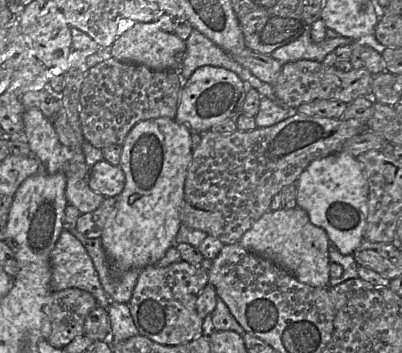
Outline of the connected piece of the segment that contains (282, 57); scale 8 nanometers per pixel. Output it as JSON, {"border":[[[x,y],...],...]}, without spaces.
{"border":[[[308,26],[301,36],[286,45],[276,48],[270,55],[282,63],[302,59],[322,62],[338,46],[351,44],[353,41],[348,37],[338,36],[332,39],[325,38],[316,43],[311,39],[310,26]]]}

